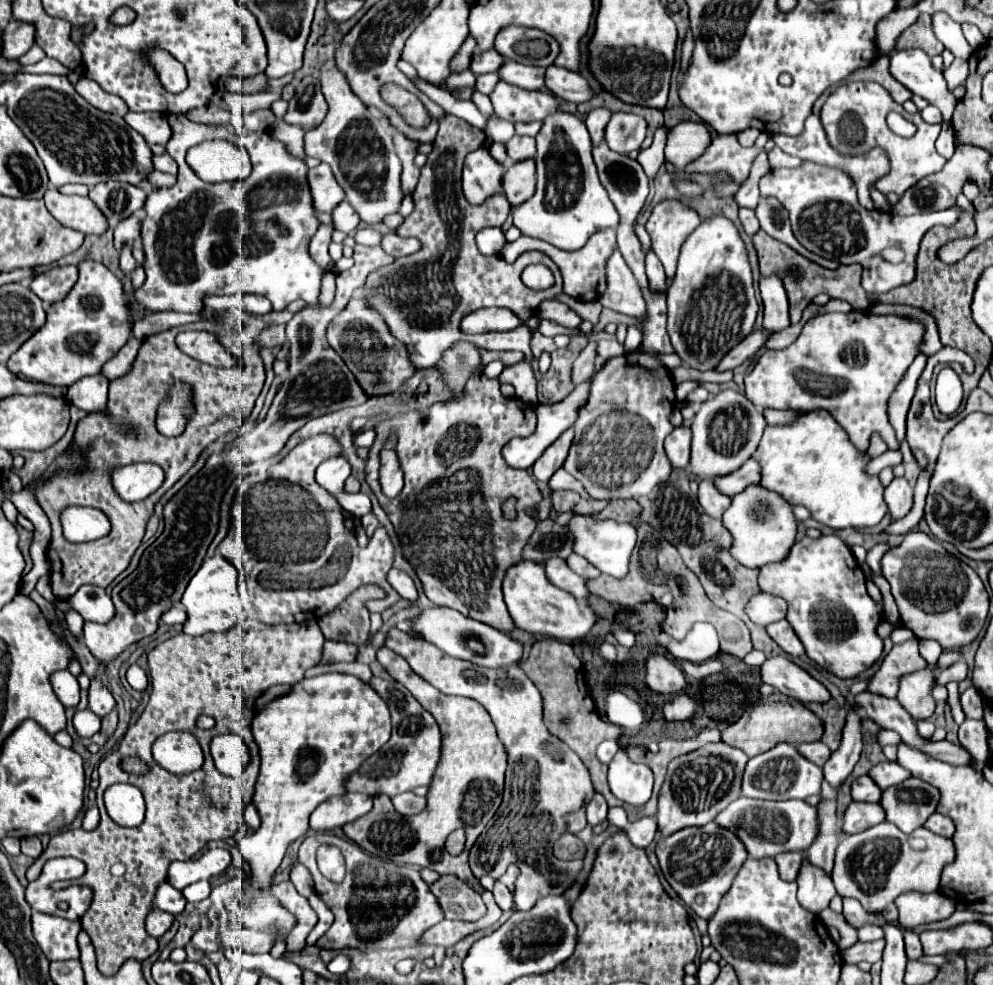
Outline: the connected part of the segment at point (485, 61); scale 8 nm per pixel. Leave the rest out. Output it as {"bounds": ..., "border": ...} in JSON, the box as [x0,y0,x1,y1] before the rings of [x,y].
{"bounds":[471,49,505,75],"border":[[[495,49],[483,51],[483,53],[475,53],[473,55],[473,61],[471,61],[471,71],[475,75],[499,71],[501,69],[501,63],[505,63],[505,57],[501,57]]]}

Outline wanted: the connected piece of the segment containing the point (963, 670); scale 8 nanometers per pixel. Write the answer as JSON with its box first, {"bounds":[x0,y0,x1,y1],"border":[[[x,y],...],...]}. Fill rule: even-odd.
{"bounds":[935,659,967,685],"border":[[[961,659],[961,661],[957,661],[955,665],[951,665],[951,667],[947,667],[947,669],[943,669],[939,675],[937,675],[937,679],[935,679],[935,685],[947,685],[949,681],[963,681],[967,677],[967,663]]]}

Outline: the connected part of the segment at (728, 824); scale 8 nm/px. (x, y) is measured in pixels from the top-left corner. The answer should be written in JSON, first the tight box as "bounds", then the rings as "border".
{"bounds":[715,797,817,857],"border":[[[739,797],[715,819],[721,827],[737,833],[751,857],[775,857],[789,851],[807,851],[817,837],[817,807],[807,801],[757,801]]]}

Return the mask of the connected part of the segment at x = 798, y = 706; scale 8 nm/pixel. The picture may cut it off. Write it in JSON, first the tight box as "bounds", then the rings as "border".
{"bounds":[723,699,823,757],"border":[[[777,699],[777,701],[761,701],[753,707],[753,711],[747,711],[737,723],[729,725],[723,731],[723,741],[743,749],[749,757],[755,757],[759,753],[765,753],[773,749],[781,741],[789,741],[793,745],[819,741],[823,735],[823,719],[817,717],[805,703],[797,699]]]}

